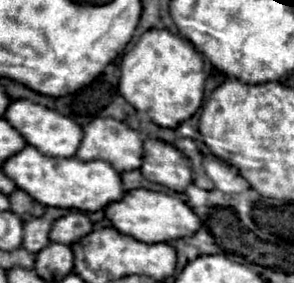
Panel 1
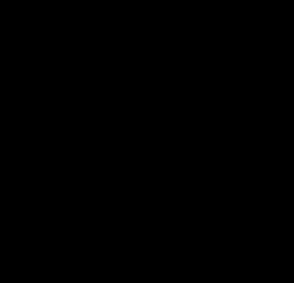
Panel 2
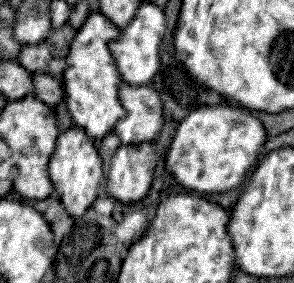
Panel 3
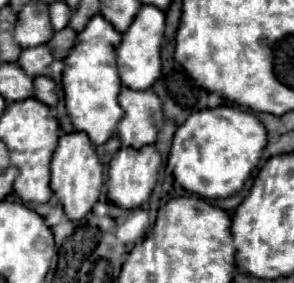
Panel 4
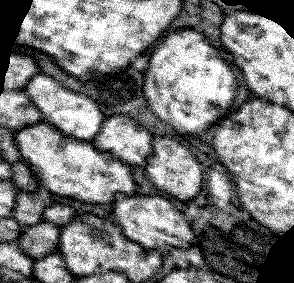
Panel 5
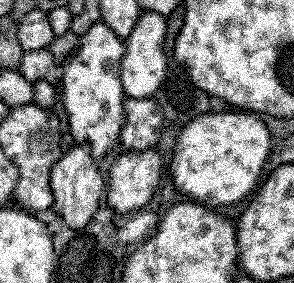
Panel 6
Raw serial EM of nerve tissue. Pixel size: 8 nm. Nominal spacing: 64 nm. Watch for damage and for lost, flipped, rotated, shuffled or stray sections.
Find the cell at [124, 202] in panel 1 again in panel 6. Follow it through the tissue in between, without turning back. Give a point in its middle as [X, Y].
[77, 185]

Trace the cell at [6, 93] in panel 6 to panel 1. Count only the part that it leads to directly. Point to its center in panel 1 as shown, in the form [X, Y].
[53, 263]

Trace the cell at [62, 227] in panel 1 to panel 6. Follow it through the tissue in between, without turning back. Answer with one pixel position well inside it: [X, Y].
[45, 95]

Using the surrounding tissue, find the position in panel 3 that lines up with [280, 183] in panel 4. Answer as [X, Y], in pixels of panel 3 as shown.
[280, 183]

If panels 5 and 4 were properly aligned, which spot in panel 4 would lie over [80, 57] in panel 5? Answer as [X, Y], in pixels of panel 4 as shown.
[195, 45]

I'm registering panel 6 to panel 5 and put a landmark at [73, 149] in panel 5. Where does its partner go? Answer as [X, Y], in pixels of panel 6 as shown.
[109, 77]

